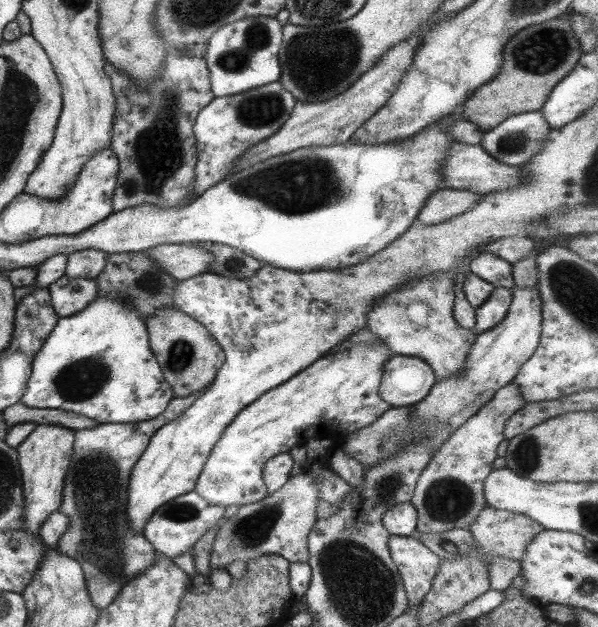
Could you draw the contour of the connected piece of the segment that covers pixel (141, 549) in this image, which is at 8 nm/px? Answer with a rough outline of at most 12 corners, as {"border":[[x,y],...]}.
{"border":[[201,391],[138,423],[74,431],[54,548],[102,611],[156,550],[127,525],[151,435]]}

